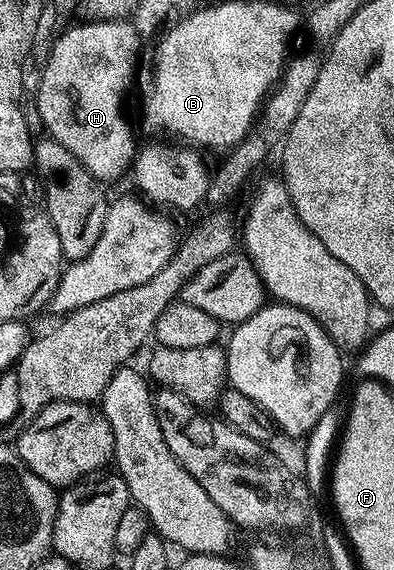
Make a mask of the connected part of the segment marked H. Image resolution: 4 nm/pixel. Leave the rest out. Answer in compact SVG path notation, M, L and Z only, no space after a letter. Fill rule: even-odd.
M130 19L126 20L87 20L83 24L75 24L72 28L67 28L51 44L51 53L47 56L47 61L43 64L43 73L39 76L39 93L35 96L35 108L39 111L39 120L47 127L46 135L52 140L56 140L65 150L69 150L89 170L89 174L100 182L115 180L123 171L130 169L134 156L137 152L135 142L131 138L131 128L123 121L123 95L127 92L127 87L131 84L131 78L135 74L135 55L139 52L141 37Z

